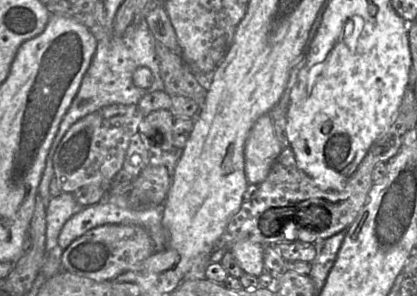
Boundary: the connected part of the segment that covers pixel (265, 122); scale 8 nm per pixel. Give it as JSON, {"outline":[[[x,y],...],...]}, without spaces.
{"outline":[[[271,114],[261,115],[252,126],[244,147],[247,181],[250,184],[263,182],[281,151]]]}

